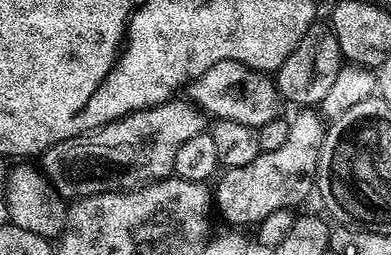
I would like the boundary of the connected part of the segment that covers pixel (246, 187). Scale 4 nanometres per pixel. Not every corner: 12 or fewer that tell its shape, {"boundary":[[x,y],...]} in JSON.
{"boundary":[[291,116],[279,150],[216,181],[226,225],[260,224],[315,192],[326,121]]}

